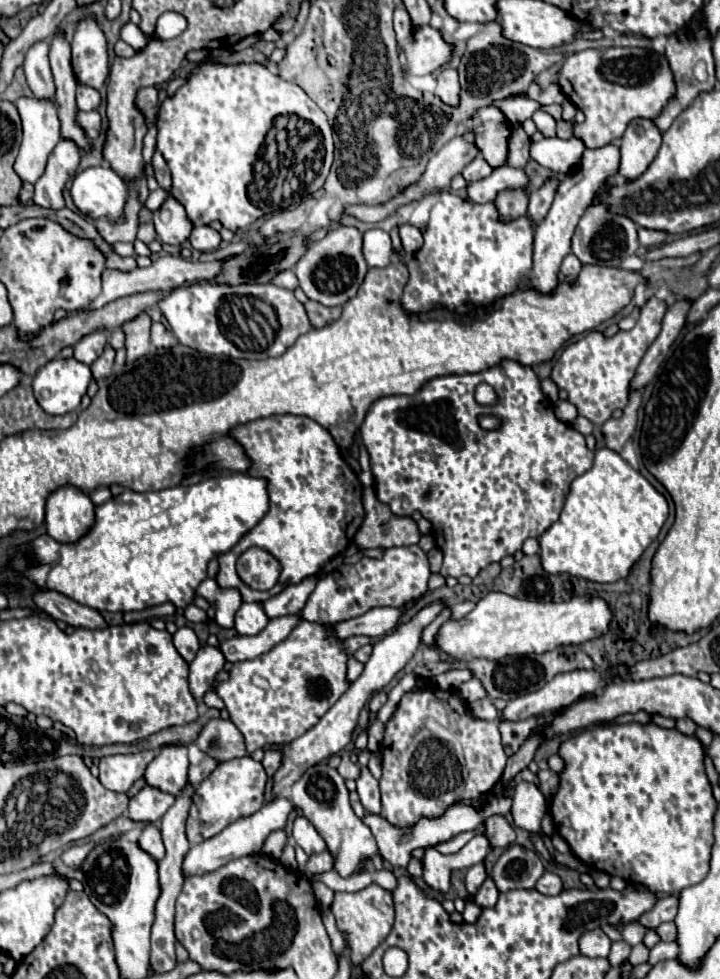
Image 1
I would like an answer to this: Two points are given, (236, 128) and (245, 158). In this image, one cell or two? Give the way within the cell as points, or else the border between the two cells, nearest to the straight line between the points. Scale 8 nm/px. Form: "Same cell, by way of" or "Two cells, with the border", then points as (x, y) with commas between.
Same cell, by way of (233, 145)

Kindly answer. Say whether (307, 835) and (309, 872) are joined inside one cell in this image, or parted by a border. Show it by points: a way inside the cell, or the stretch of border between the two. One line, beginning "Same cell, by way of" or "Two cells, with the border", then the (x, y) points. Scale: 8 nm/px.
Two cells, with the border (309, 856), (324, 852), (328, 849)

